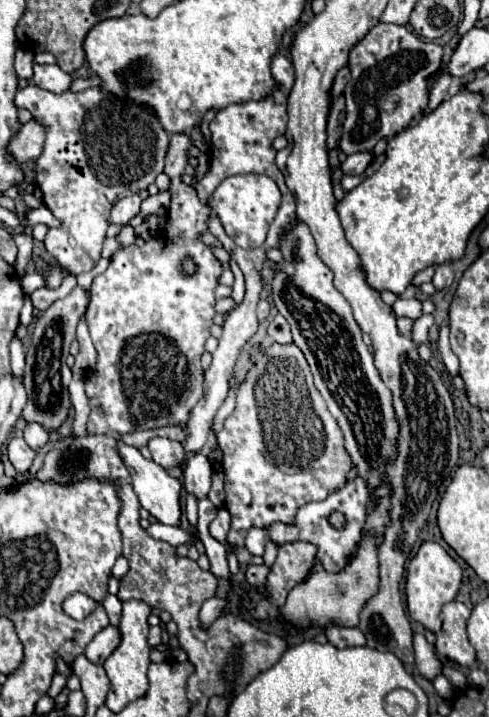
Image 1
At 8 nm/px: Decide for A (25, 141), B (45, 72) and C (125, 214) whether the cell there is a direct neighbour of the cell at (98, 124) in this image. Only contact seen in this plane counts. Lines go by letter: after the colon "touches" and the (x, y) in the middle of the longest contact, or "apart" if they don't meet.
A: touches (44, 136)
B: touches (48, 90)
C: touches (117, 201)

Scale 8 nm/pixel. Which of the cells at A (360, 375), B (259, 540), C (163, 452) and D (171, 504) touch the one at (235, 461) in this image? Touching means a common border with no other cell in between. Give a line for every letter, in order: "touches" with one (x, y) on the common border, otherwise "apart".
A: touches (325, 401)
B: touches (249, 530)
C: apart
D: apart

